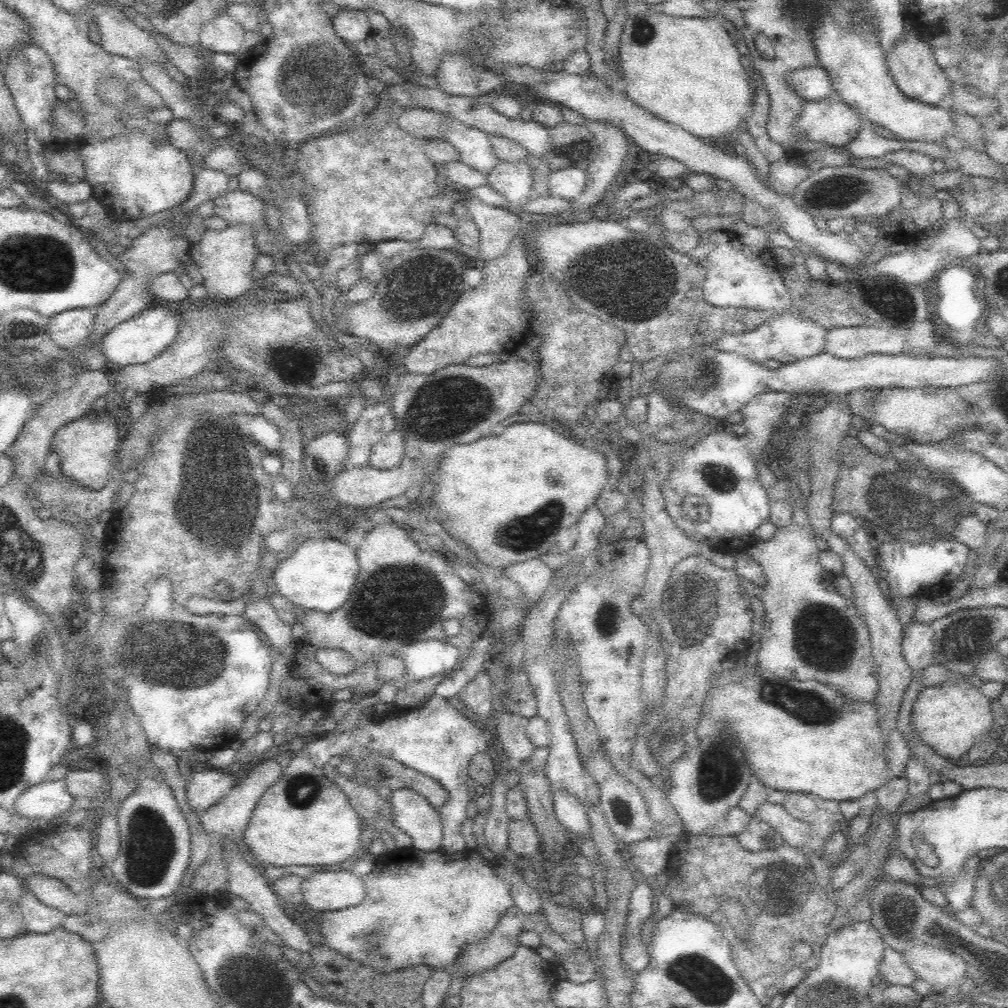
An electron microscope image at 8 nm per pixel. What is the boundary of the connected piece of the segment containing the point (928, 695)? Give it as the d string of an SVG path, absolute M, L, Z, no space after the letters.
M948 682L940 688L924 688L912 712L912 726L920 740L946 760L960 760L970 748L986 740L996 726L994 720L992 700L986 698L978 686L968 682Z

